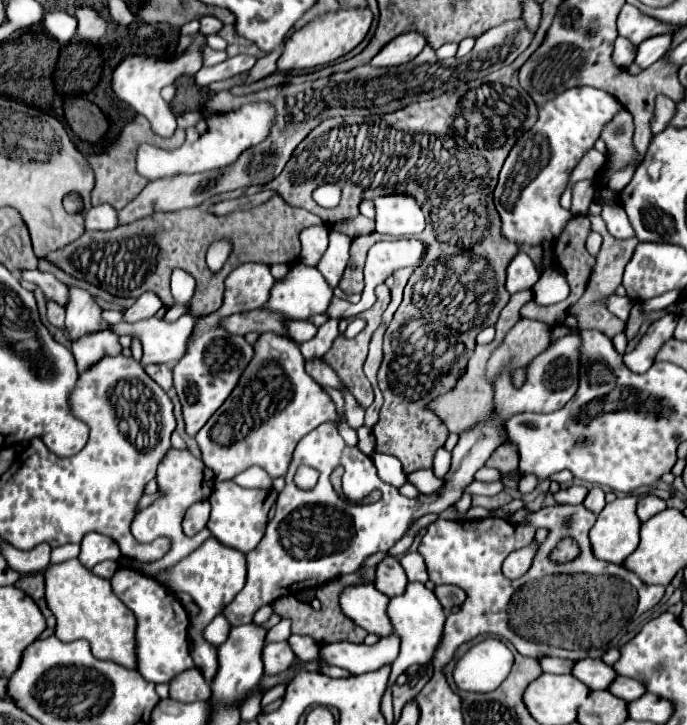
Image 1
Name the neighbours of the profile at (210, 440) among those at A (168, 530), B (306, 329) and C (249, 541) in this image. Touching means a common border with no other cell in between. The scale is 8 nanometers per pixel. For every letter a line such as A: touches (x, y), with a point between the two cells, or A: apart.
A: touches (208, 467)
B: touches (293, 339)
C: touches (223, 480)

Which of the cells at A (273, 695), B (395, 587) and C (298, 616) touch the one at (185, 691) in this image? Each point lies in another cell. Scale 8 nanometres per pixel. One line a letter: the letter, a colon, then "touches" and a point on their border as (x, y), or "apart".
A: apart
B: apart
C: apart

